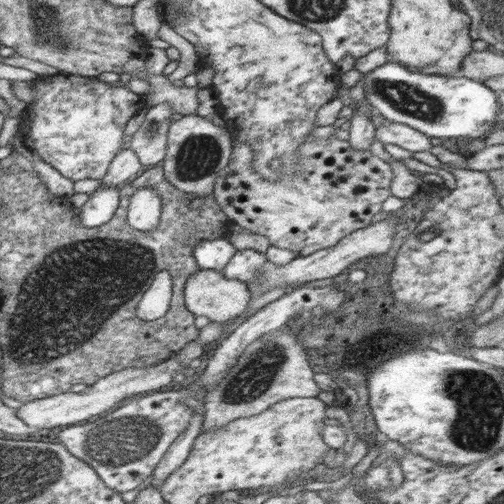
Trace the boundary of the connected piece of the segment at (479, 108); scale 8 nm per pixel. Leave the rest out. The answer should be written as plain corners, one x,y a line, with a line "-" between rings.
386,62
382,67
366,74
364,82
364,101
373,106
379,115
390,123
406,124
432,138
482,138
494,125
499,110
499,96
480,81
453,76
426,75
408,71
398,63

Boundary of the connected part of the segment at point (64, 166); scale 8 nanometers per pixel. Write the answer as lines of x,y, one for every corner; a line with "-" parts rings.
60,72
55,76
38,78
30,82
32,88
32,103
21,120
23,134
31,139
35,152
40,158
51,164
62,176
74,183
83,178
104,178
108,172
112,159
122,150
122,144
127,140
124,133
128,121
134,117
146,103
144,96
134,94
125,84
106,84
98,78
82,77

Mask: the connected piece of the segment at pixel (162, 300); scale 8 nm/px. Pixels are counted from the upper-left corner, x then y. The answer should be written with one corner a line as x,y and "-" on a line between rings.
167,270
156,274
148,290
144,291
138,303
136,314
142,321
162,318
170,308
172,300
172,280

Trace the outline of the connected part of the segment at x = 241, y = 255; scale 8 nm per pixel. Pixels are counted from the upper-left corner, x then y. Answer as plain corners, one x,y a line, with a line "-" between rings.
252,249
237,250
225,266
223,274
228,280
248,283
259,278
259,272
263,270
265,262
267,262
265,253

